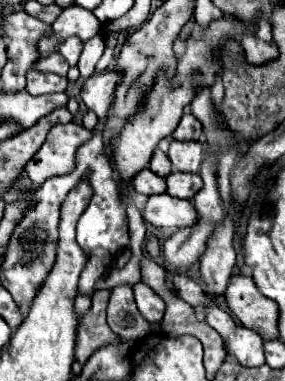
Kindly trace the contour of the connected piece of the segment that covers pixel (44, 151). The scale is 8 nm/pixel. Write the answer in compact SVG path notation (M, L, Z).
M75 122L57 124L49 130L45 144L41 150L29 160L25 166L33 184L41 184L43 180L59 174L69 174L77 164L77 150L81 144L91 140L95 132L85 130Z

